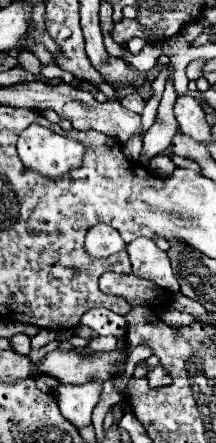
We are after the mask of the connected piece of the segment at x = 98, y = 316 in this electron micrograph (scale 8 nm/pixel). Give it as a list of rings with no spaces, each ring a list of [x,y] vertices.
[[[92,309],[82,317],[80,325],[88,325],[98,335],[114,335],[118,339],[124,339],[126,331],[126,319],[108,309]]]

